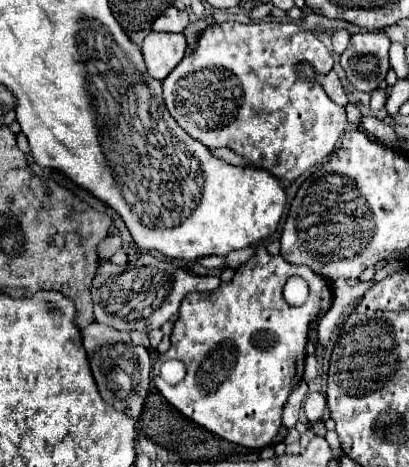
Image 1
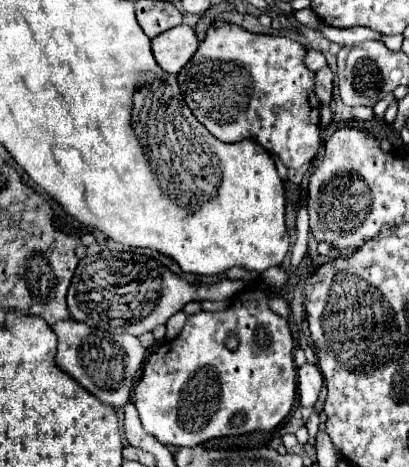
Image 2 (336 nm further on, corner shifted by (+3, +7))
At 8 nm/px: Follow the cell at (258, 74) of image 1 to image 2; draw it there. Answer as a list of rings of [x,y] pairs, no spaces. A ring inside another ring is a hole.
[[[216,24],[208,28],[192,64],[180,72],[180,90],[192,114],[218,140],[254,140],[270,154],[276,154],[286,168],[300,168],[316,156],[320,146],[320,102],[314,94],[314,72],[302,62],[304,54],[306,48],[290,38],[252,34],[236,24]]]

